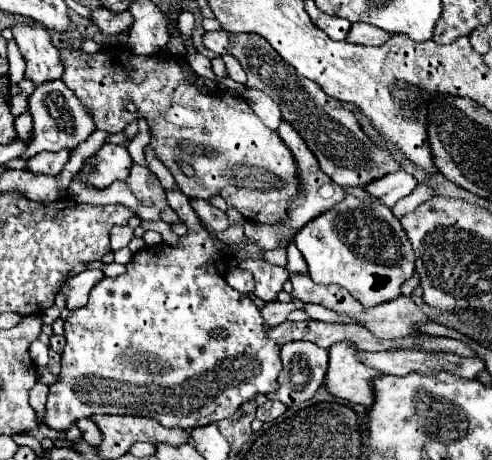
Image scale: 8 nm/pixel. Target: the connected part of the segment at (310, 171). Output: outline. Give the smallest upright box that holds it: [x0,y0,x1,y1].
[277,122,345,234]

